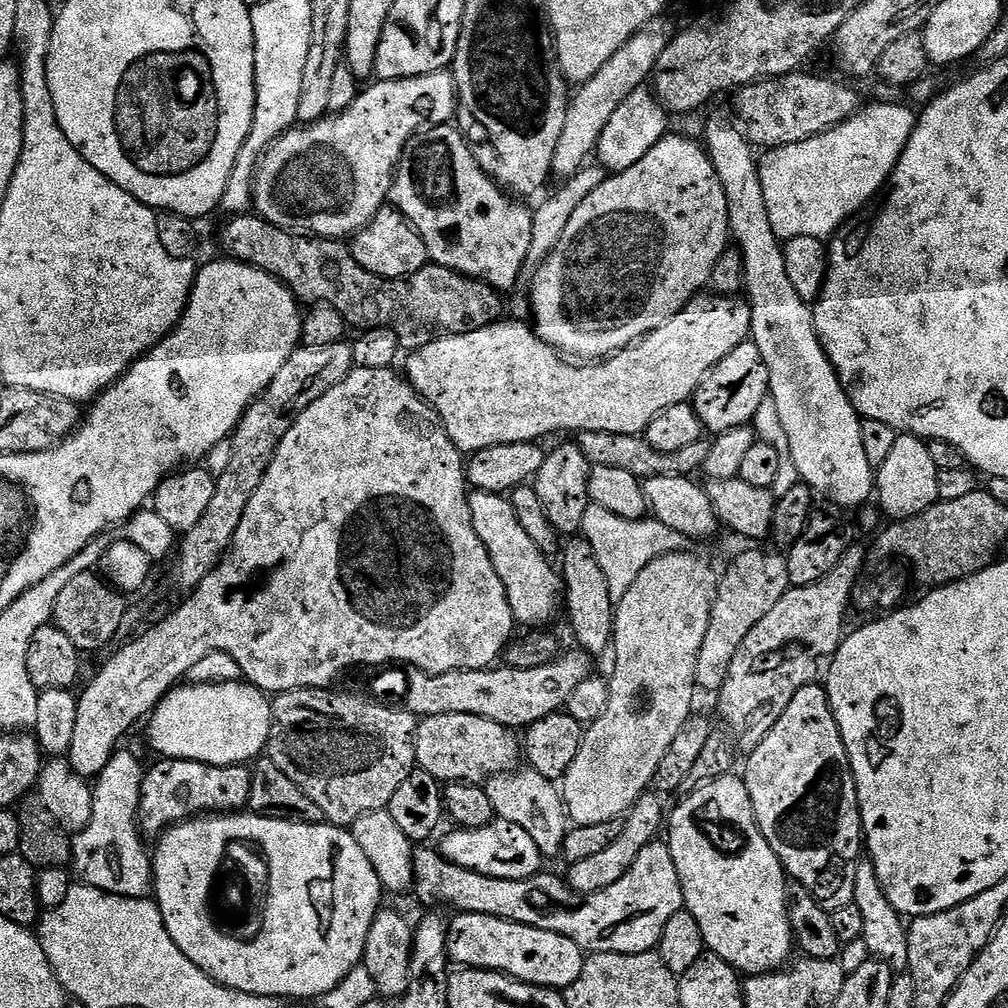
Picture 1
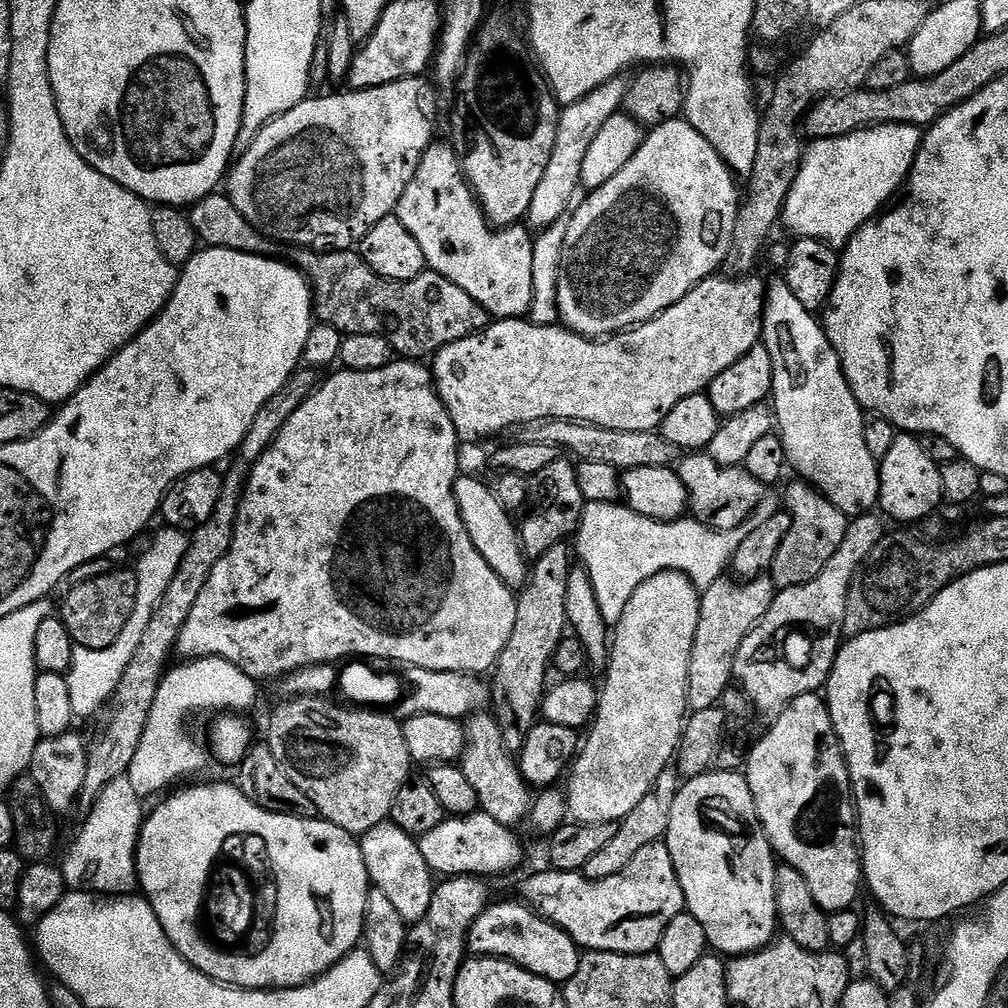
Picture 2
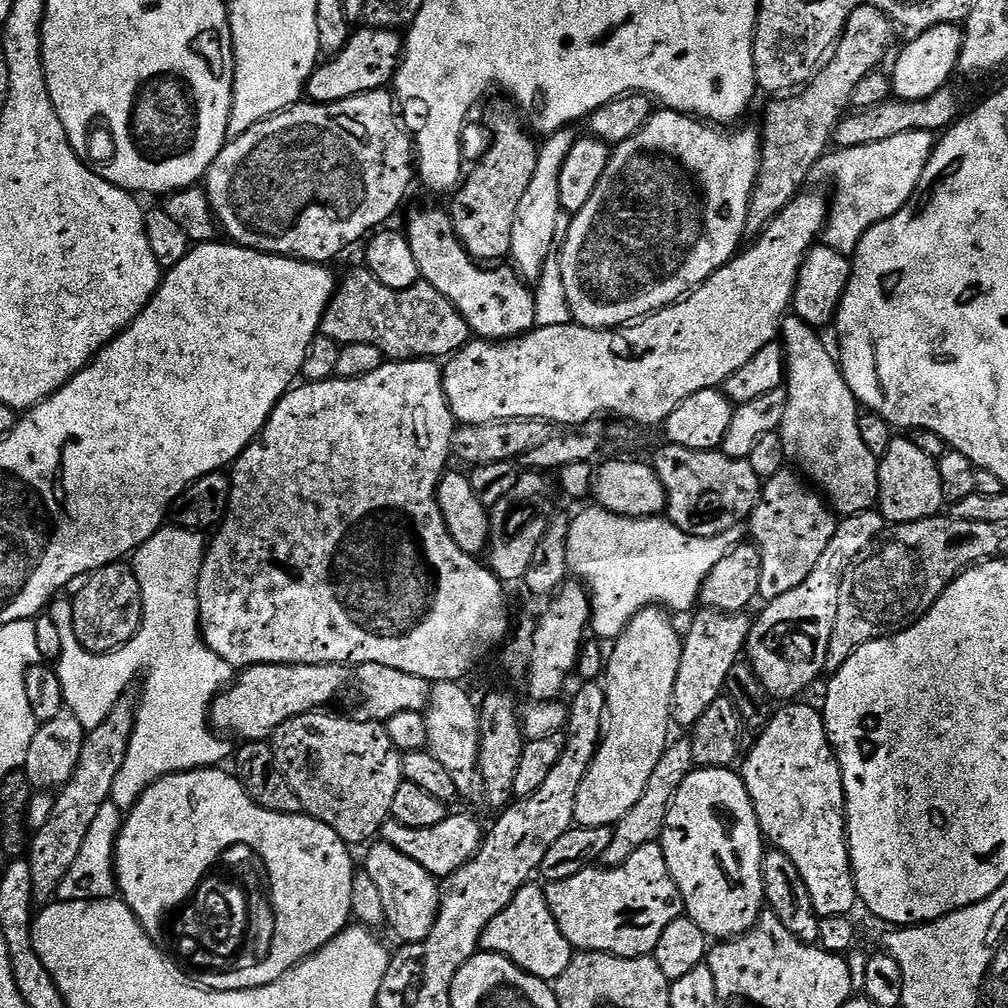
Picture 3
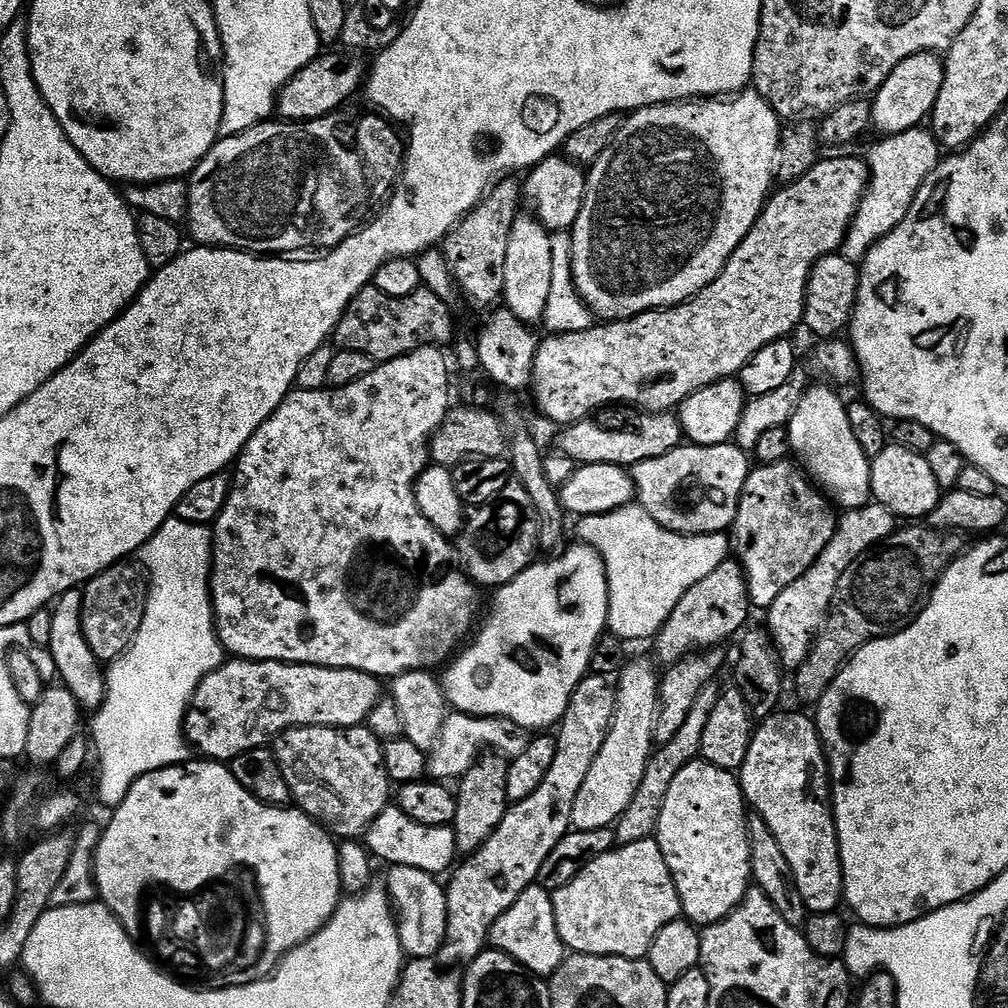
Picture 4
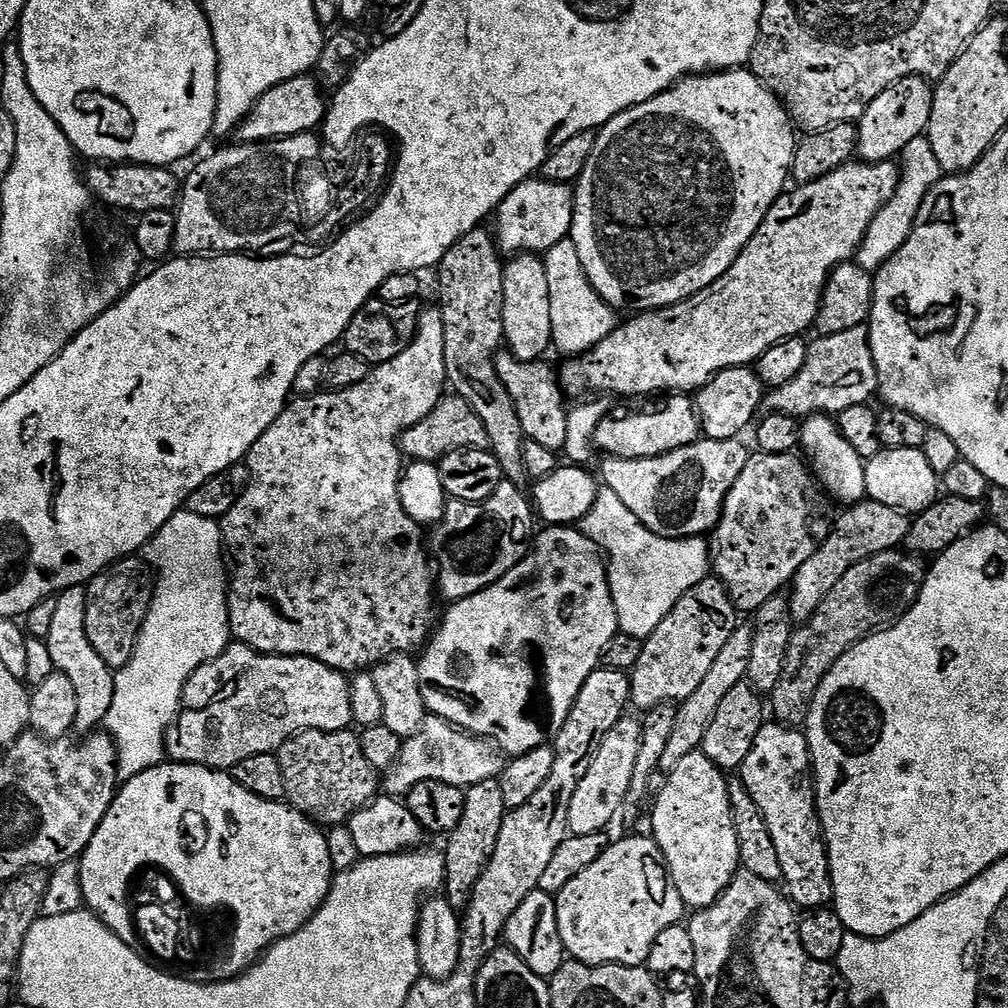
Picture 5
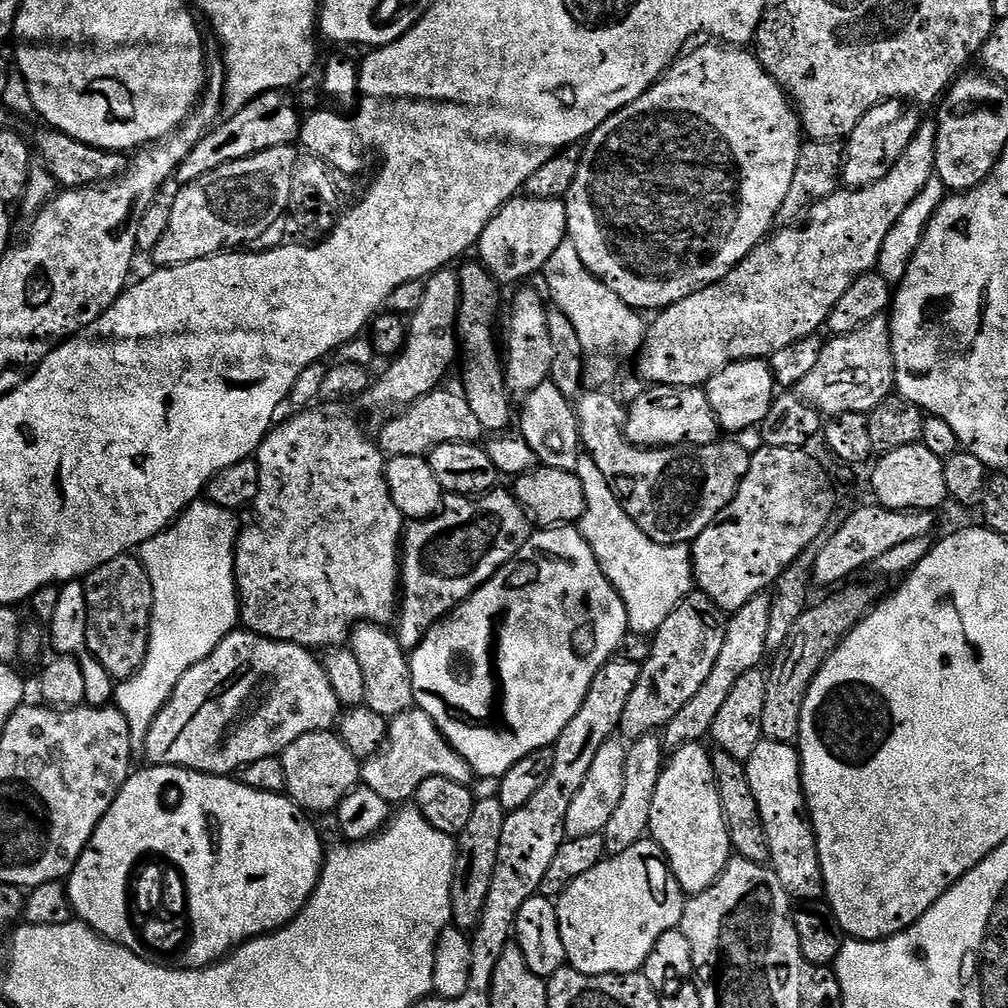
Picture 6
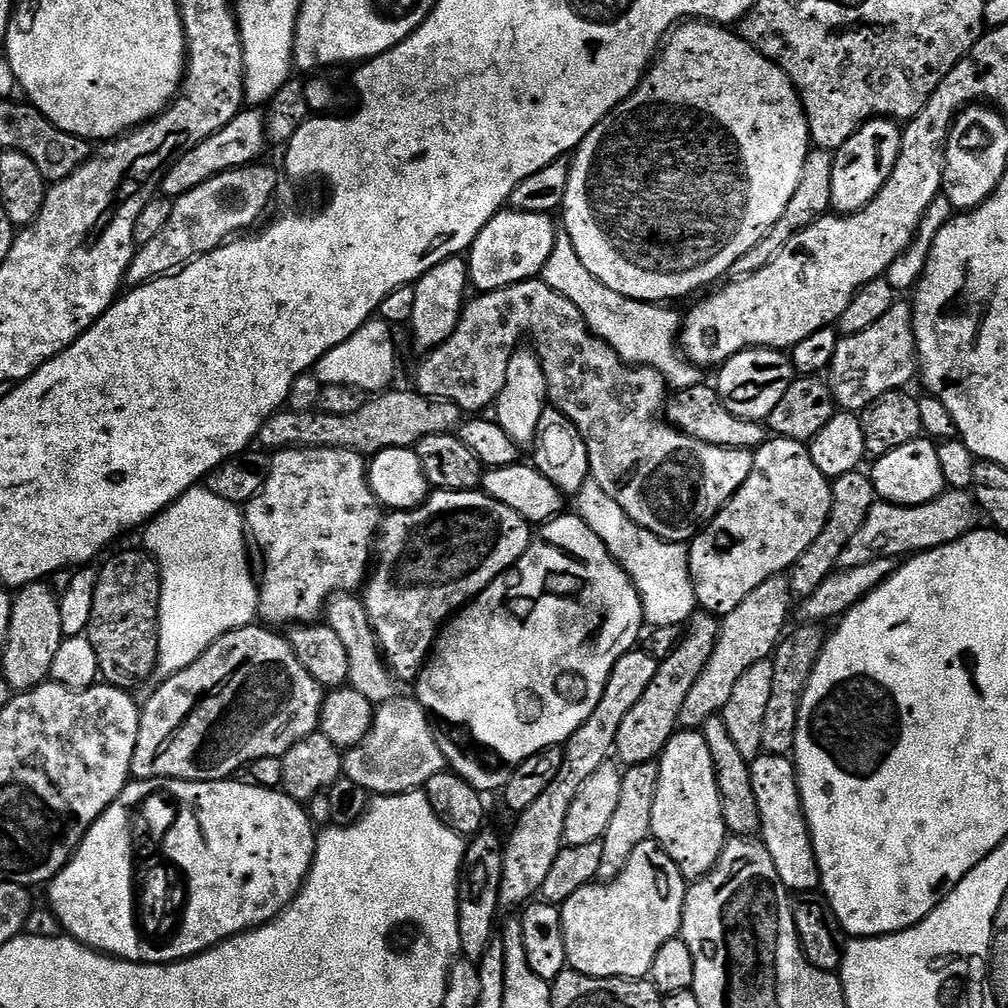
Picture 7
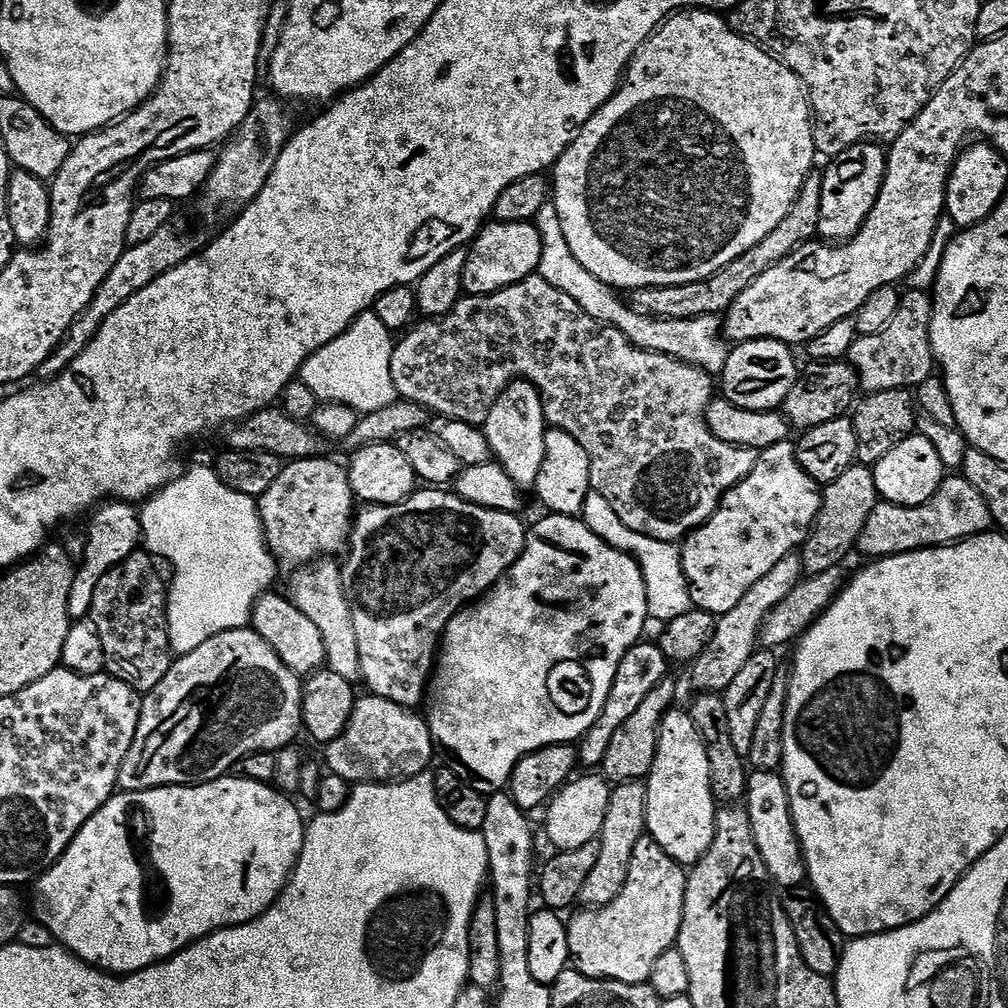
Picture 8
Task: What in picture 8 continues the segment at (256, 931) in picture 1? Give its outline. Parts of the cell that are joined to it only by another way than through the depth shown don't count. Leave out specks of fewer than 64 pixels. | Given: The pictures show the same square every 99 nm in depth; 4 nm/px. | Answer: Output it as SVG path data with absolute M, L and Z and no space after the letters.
M235 774L223 776L221 780L211 780L209 784L151 788L145 792L117 791L82 826L82 830L72 839L58 862L40 873L34 884L36 893L32 896L32 904L30 900L31 911L32 908L36 911L33 912L35 919L40 920L46 930L50 930L53 941L59 947L71 952L91 968L99 968L122 977L129 972L140 972L152 964L160 964L188 945L211 936L213 932L237 928L239 924L257 920L280 897L289 876L296 869L306 831L306 820L300 817L299 810L288 800L291 799L272 784L244 780Z

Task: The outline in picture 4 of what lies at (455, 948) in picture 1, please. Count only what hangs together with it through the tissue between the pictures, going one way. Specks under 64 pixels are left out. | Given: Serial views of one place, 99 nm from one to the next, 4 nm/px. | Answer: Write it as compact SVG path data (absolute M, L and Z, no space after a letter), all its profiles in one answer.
M539 886L526 889L518 902L514 902L514 906L510 906L510 910L506 910L498 922L494 922L490 944L495 951L514 958L536 976L551 977L566 955L564 943L558 934L558 922L554 918L552 893Z

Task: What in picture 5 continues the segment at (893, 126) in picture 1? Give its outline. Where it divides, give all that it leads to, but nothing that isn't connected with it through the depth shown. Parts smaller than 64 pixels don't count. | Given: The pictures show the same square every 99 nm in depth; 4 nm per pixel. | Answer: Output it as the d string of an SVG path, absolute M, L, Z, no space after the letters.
M927 135L914 138L914 142L904 148L902 160L906 167L903 169L898 190L876 216L876 221L870 226L854 257L855 263L860 264L862 270L873 274L879 272L894 253L902 250L906 238L910 238L910 230L918 218L918 210L922 210L922 202L926 202L926 194L930 194L930 190L942 178L938 158L934 158L934 146L930 146Z

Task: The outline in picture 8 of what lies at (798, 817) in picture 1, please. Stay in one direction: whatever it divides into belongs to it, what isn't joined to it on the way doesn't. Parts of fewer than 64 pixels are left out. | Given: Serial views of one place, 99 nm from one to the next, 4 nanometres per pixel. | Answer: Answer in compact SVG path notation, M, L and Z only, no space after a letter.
M753 771L748 778L746 807L750 814L750 826L754 830L758 854L762 854L762 862L766 862L766 870L772 875L773 885L781 889L801 887L808 880L808 867L804 861L798 830L794 826L783 775L779 771Z

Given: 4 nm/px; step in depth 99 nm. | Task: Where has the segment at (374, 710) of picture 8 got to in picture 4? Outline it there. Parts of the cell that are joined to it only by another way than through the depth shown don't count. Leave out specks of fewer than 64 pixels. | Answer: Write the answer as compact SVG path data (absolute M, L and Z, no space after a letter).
M452 712L445 717L443 730L429 751L427 773L433 779L441 782L451 781L450 778L458 780L473 767L480 758L482 750L496 751L505 759L511 760L522 754L530 741L531 737L527 733L520 730L514 731L514 726L508 719L478 717Z

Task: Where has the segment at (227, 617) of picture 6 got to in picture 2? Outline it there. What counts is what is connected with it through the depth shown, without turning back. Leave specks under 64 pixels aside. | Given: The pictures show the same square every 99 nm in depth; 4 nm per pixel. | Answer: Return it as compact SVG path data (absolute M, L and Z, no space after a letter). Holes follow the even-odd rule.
M167 526L162 530L141 556L137 566L134 566L136 573L135 604L130 622L126 622L125 629L118 634L118 638L110 646L104 647L102 650L90 651L87 648L77 647L73 649L71 666L64 677L68 686L71 708L75 717L79 719L94 715L103 705L105 707L115 695L118 682L125 673L126 666L130 664L134 650L138 648L138 644L142 640L147 623L153 617L158 602L162 600L166 588L170 586L171 579L177 573L179 563L185 557L189 535ZM206 656L202 660L181 663L182 666L169 669L165 677L158 686L158 694L154 698L154 704L151 706L150 717L152 724L146 722L146 728L142 734L142 740L139 742L138 750L134 754L134 761L128 767L126 778L131 783L131 789L136 796L146 800L164 789L180 778L190 776L200 771L208 759L207 751L196 744L191 734L185 730L188 724L188 718L195 712L216 712L212 714L244 714L244 711L256 700L257 681L251 680L245 672L238 670L230 662L218 659L217 656Z

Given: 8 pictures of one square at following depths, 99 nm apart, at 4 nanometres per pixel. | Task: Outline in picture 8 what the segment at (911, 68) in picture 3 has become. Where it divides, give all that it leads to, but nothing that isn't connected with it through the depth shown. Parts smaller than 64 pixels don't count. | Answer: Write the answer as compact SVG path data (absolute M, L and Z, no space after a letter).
M865 142L850 146L829 164L832 165L822 172L822 210L818 214L818 233L828 242L847 242L855 238L858 230L862 230L870 210L874 210L874 202L878 202L878 194L882 190L882 182L888 169L888 154L879 143Z

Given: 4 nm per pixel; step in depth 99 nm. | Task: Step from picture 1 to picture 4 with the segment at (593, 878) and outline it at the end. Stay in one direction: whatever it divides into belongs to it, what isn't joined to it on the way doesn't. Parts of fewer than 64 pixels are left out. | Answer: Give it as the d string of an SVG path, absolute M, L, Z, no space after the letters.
M716 682L707 684L702 690L702 694L698 694L698 698L694 698L694 710L690 710L690 714L686 714L686 722L678 730L678 734L674 734L674 738L670 738L670 742L659 745L653 751L646 770L642 774L642 782L638 782L638 790L634 794L634 798L630 798L630 806L626 806L626 810L614 825L617 845L633 844L655 837L666 798L666 790L670 790L670 782L674 782L674 777L677 776L678 770L682 770L682 766L694 762L700 756L702 734L706 731L710 710L714 710L714 706L718 706L718 698L722 691L721 685L718 685L719 683Z

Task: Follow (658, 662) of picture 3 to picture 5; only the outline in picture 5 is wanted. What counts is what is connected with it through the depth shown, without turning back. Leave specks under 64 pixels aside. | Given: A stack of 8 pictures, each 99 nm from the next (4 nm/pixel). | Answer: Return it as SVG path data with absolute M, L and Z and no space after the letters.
M625 714L602 738L598 746L598 754L594 754L594 762L590 762L590 770L586 778L578 782L578 790L574 790L574 798L570 798L570 818L568 831L571 835L594 834L605 831L615 816L621 815L626 792L630 790L630 778L634 778L634 762L638 762L638 746L642 742L642 724L632 714Z

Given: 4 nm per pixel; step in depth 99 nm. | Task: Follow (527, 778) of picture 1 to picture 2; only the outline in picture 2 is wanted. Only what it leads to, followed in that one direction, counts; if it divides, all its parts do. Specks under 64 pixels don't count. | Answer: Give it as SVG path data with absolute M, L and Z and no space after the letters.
M473 714L467 717L466 739L462 744L458 767L474 790L479 811L490 814L490 818L500 824L516 826L523 816L525 819L529 815L534 796L522 778L517 761L513 757L511 760L508 755L510 752L502 739L500 727L491 715Z

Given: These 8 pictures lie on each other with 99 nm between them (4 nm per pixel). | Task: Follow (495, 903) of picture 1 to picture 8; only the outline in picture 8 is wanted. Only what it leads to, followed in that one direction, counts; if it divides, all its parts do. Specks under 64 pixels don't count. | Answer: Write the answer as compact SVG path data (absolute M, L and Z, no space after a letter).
M643 836L638 846L634 846L634 858L630 858L630 874L626 886L622 886L622 894L605 908L580 910L573 920L567 921L571 963L576 971L595 980L647 982L654 962L679 941L687 885L682 865L670 858L651 836Z

